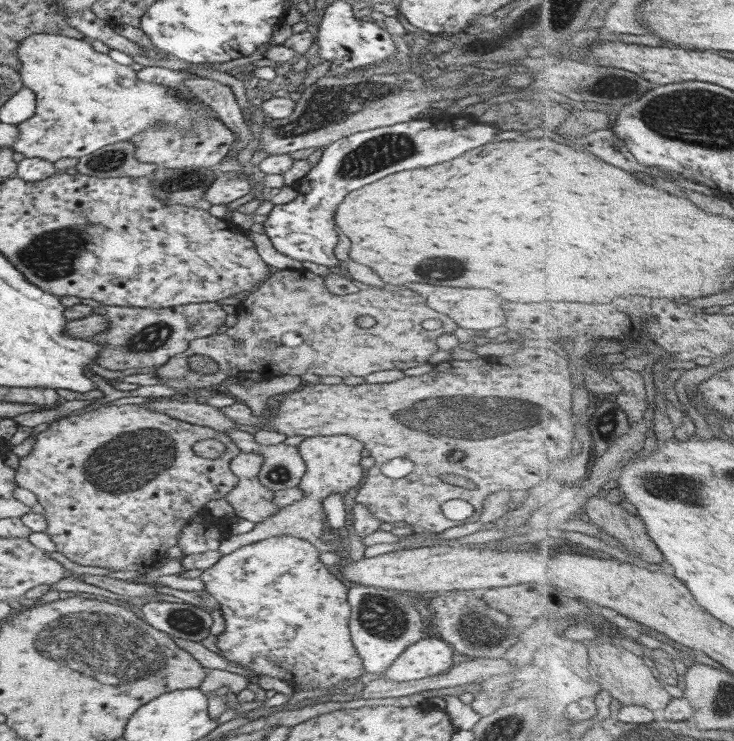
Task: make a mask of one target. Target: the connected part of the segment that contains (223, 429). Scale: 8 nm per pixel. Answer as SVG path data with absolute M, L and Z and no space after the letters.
M150 398L149 402L143 402L139 406L219 433L231 433L236 430L235 424L229 421L219 409L213 408L213 406L206 403L181 402L181 400L177 402L177 400L169 398Z

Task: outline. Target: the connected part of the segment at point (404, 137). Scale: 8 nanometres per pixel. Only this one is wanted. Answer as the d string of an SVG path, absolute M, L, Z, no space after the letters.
M456 115L452 120L413 119L339 138L324 147L316 165L294 183L297 197L291 202L271 208L266 220L261 222L263 233L268 236L277 252L293 260L308 260L329 269L341 269L341 262L333 256L339 240L334 214L345 194L399 170L425 168L431 164L447 162L471 148L491 142L499 131L497 127L477 122L477 119Z

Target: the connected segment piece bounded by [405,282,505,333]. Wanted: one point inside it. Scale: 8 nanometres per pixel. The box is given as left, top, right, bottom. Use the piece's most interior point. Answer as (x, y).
(478, 309)

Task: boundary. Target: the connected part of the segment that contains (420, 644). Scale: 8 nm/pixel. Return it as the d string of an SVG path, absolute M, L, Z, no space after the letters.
M425 636L415 644L407 646L379 675L396 683L417 681L444 674L453 666L455 652L443 640L435 636Z

